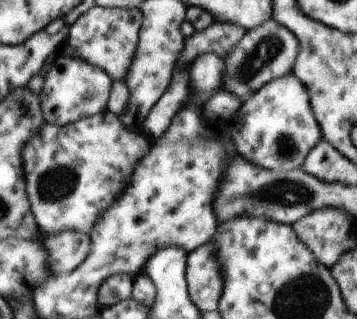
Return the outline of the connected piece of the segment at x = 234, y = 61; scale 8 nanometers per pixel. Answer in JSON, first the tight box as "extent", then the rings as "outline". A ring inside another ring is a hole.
{"extent":[223,18,299,99],"outline":[[[273,18],[247,31],[239,44],[231,49],[224,59],[226,69],[223,77],[223,95],[234,94],[236,97],[246,99],[272,80],[291,74],[299,49],[297,37]]]}

